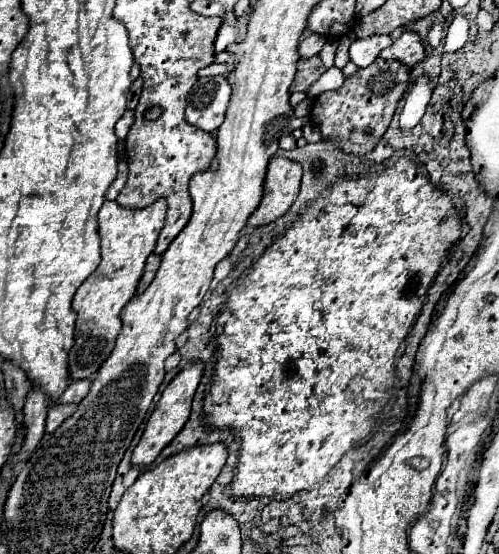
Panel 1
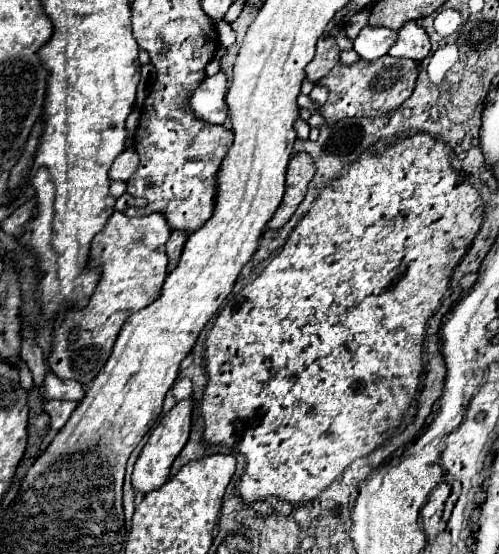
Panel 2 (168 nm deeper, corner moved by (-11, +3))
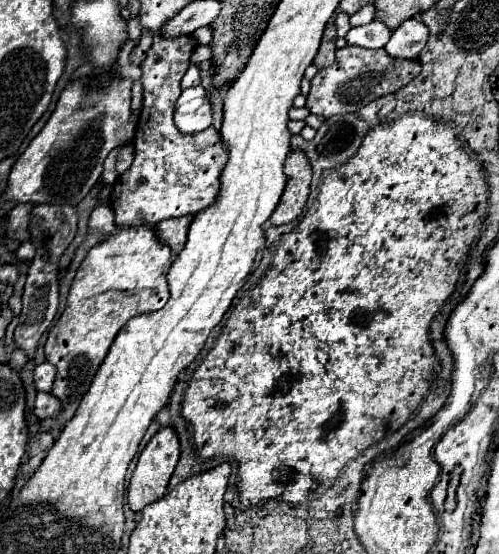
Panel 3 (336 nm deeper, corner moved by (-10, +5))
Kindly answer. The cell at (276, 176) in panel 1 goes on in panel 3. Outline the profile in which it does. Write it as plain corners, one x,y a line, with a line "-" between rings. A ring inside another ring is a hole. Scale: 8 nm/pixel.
291,151
283,171
287,175
287,187
279,201
279,209
275,209
275,213
269,217
271,225
291,223
303,211
309,195
311,165
303,151

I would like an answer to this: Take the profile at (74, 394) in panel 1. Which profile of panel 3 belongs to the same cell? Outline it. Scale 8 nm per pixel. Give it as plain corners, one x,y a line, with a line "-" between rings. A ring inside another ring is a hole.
41,363
41,365
37,365
35,367
35,387
39,389
39,391
45,391
45,393
49,393
51,391
51,387
53,387
53,381
55,381
55,373
57,373
57,369
51,365
51,363

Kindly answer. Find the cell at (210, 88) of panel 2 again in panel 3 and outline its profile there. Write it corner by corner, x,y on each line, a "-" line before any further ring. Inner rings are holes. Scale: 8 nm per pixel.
209,99
193,113
179,113
175,111
175,123
181,133
199,133
211,125
211,103

